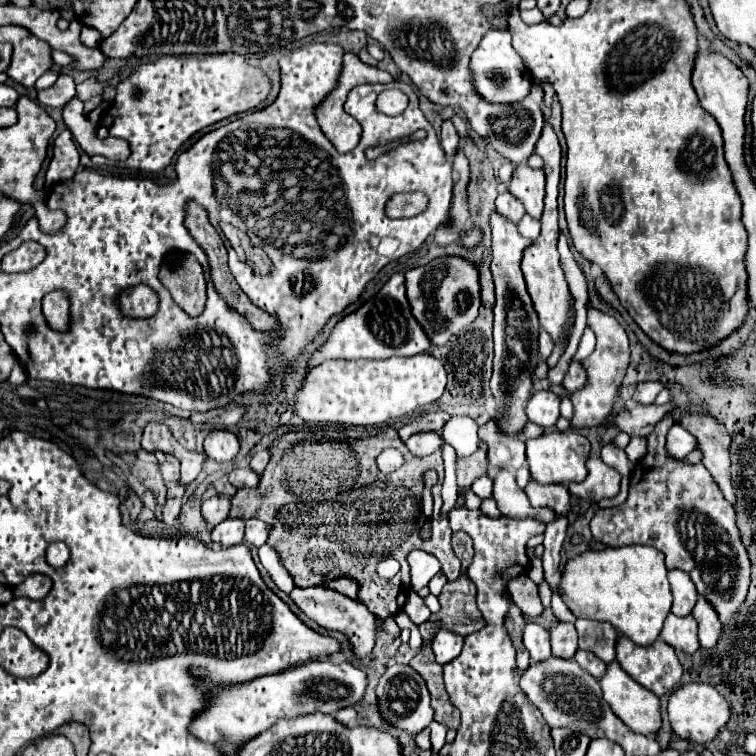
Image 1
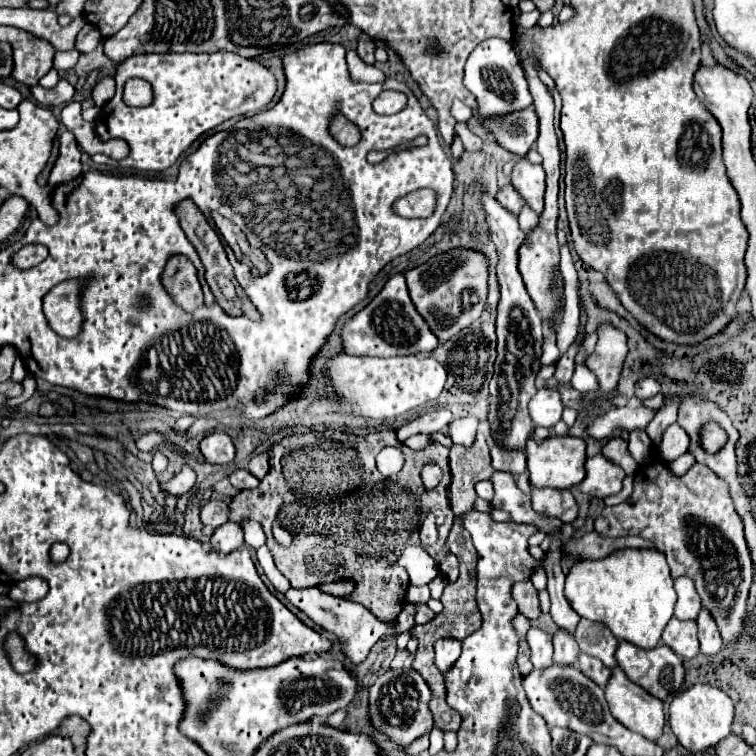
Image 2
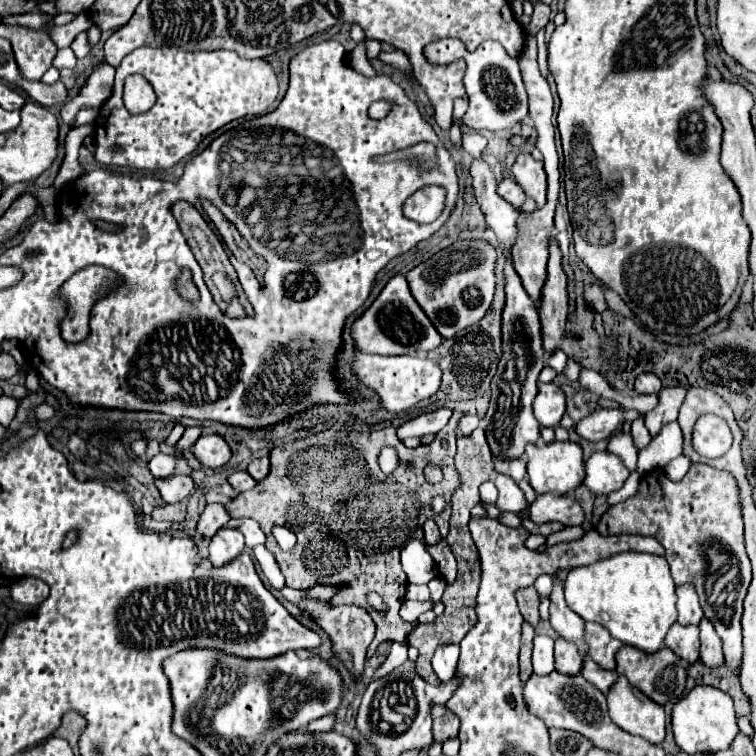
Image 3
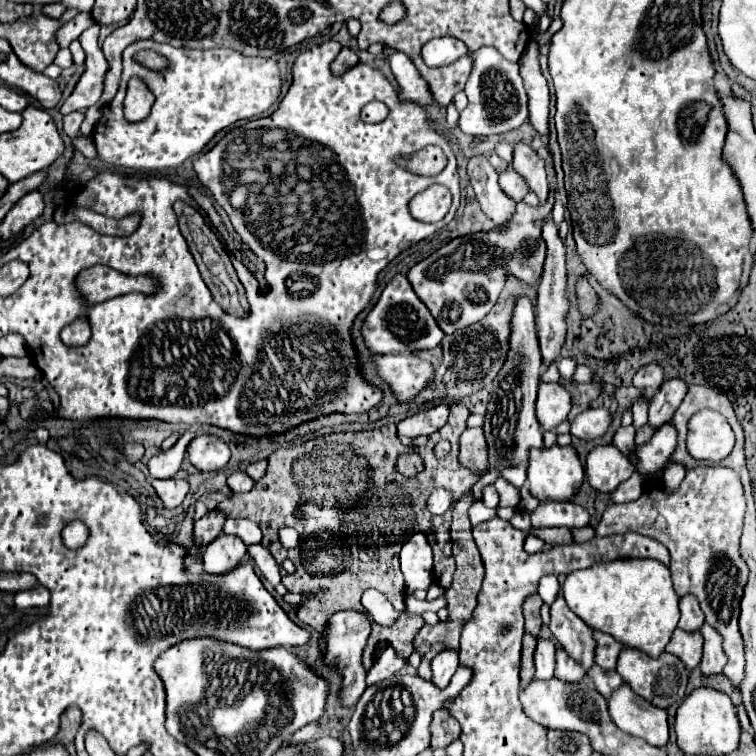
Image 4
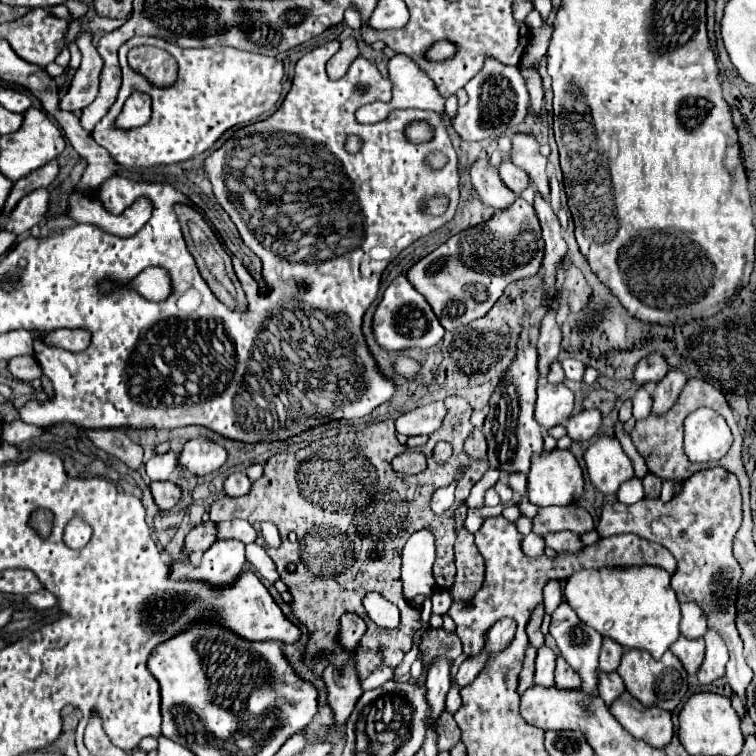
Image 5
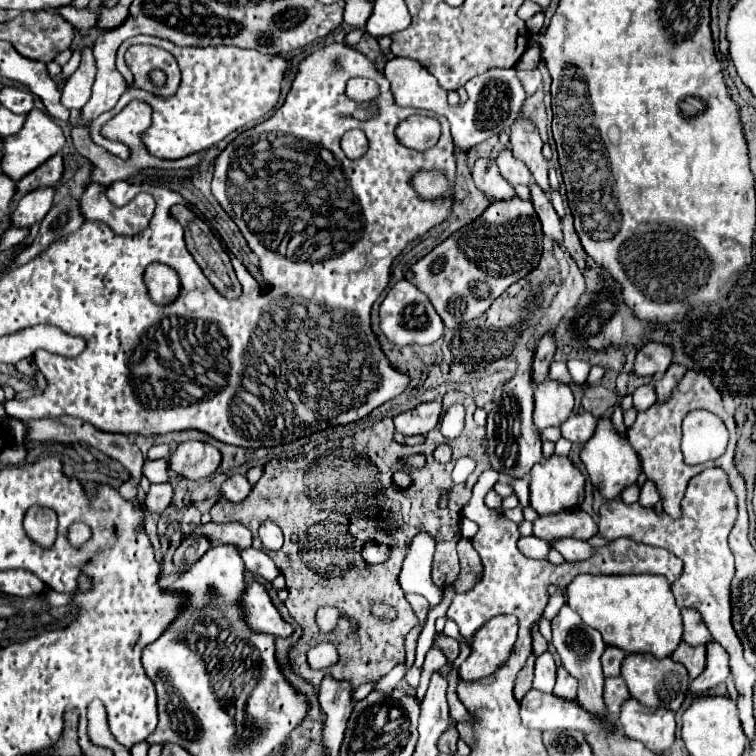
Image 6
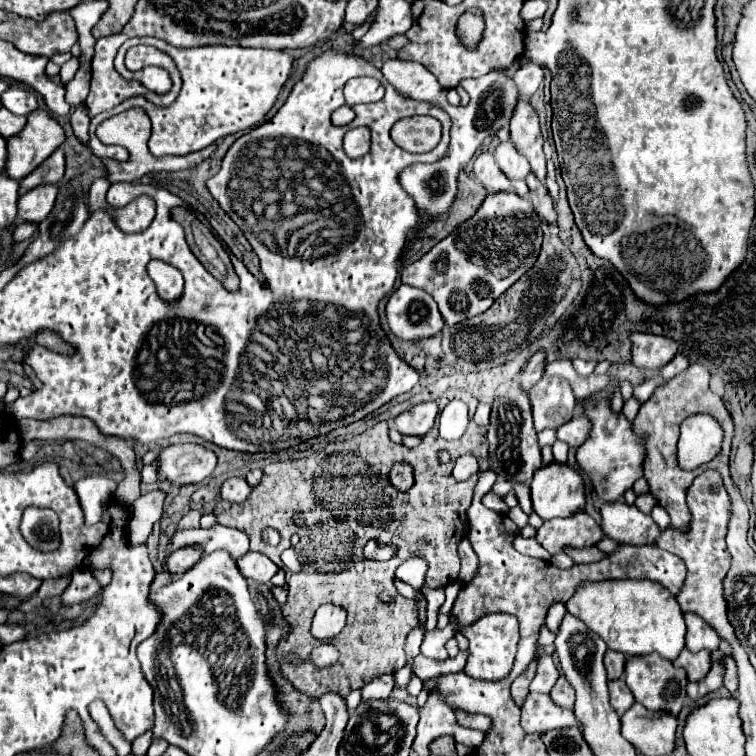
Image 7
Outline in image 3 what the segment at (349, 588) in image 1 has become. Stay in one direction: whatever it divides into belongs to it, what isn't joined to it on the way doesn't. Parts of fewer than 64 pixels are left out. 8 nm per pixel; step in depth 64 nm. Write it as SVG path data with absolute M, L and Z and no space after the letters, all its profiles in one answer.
M314 586L314 588L306 590L308 596L312 596L312 598L320 598L320 600L330 600L336 592L338 592L338 588L334 588L334 586Z

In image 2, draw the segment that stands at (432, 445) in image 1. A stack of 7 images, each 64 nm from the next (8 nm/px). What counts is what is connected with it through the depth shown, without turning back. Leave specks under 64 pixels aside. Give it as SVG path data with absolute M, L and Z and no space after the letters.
M416 434L416 436L410 436L404 444L406 444L408 448L412 448L412 450L424 450L430 442L432 442L432 440L430 440L426 434Z

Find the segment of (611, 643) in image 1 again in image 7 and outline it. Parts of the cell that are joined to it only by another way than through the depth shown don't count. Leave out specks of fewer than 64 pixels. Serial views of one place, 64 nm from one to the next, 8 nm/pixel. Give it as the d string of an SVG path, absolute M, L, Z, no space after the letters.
M606 652L604 654L604 666L608 672L608 680L618 680L624 674L626 656L620 656L620 652Z

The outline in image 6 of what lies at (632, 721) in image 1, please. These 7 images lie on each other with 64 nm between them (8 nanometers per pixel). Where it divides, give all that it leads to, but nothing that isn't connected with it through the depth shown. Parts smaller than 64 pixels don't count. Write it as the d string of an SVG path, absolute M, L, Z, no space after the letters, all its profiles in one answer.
M634 698L624 704L618 716L618 724L622 726L622 732L628 738L642 742L654 754L662 754L674 742L674 714L664 708L650 710Z

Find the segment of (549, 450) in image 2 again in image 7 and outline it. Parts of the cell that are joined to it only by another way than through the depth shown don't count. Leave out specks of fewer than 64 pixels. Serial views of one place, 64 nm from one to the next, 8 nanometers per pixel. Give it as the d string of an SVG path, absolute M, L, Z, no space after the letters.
M548 464L532 478L532 504L542 520L584 512L586 496L580 474L566 464Z

